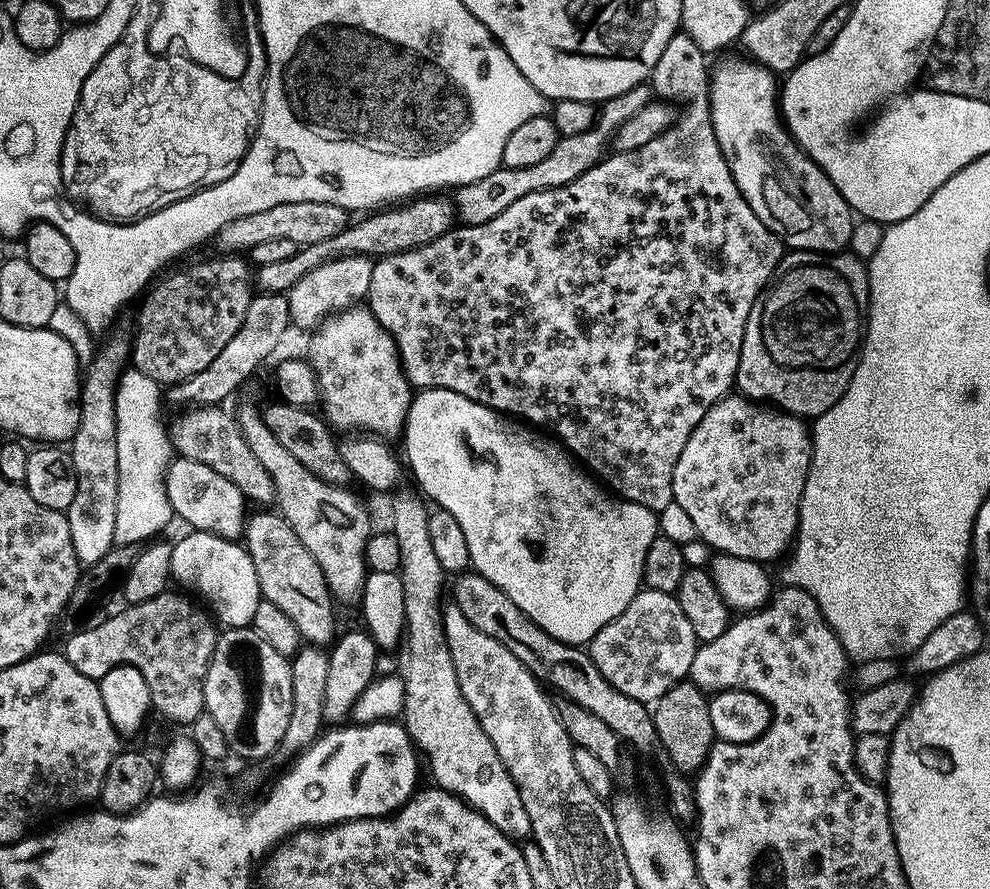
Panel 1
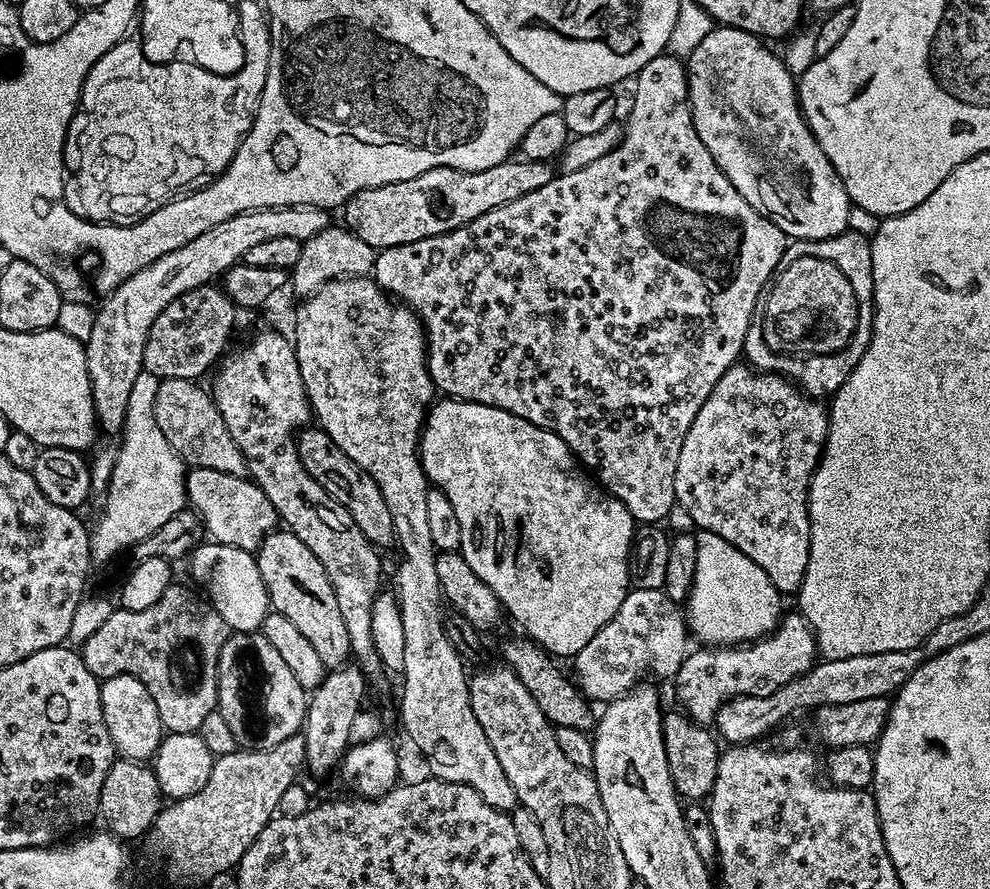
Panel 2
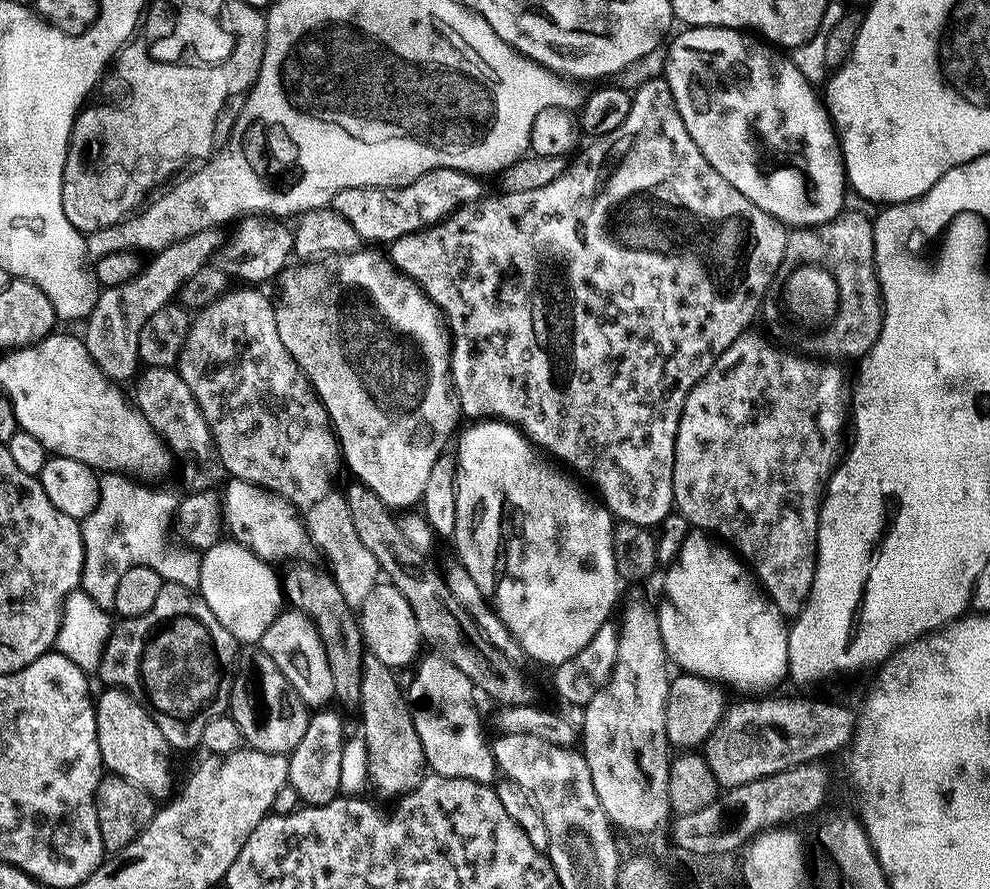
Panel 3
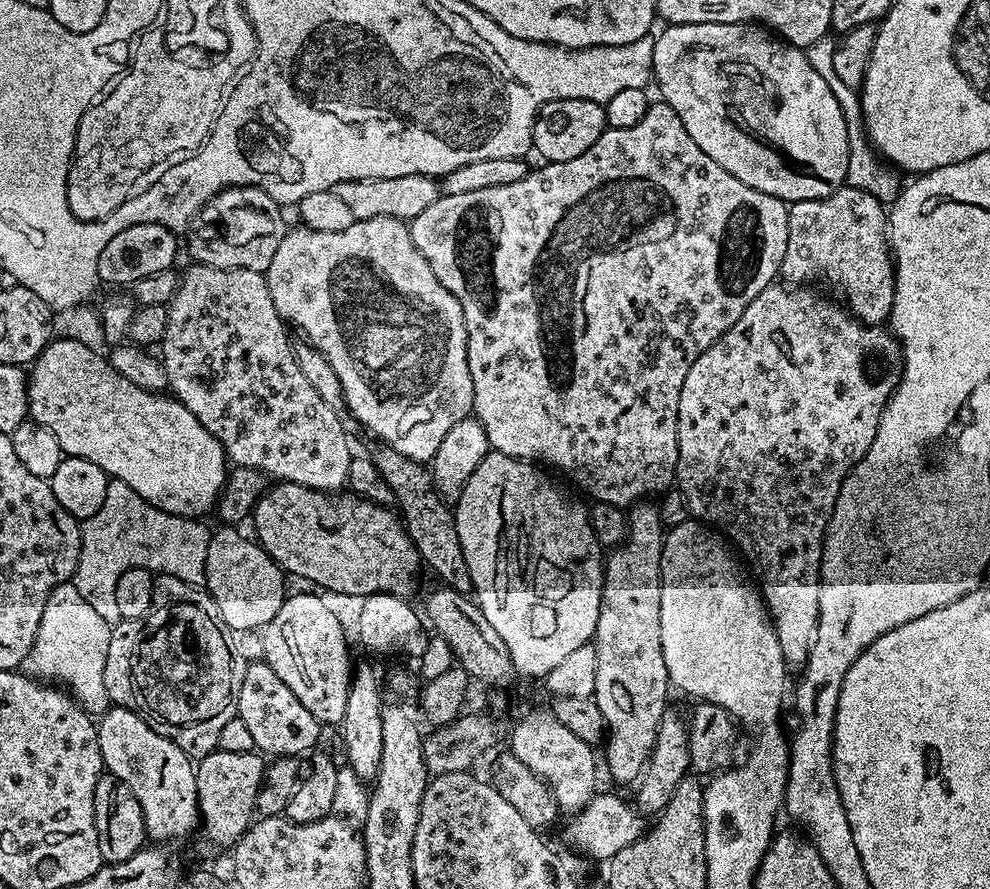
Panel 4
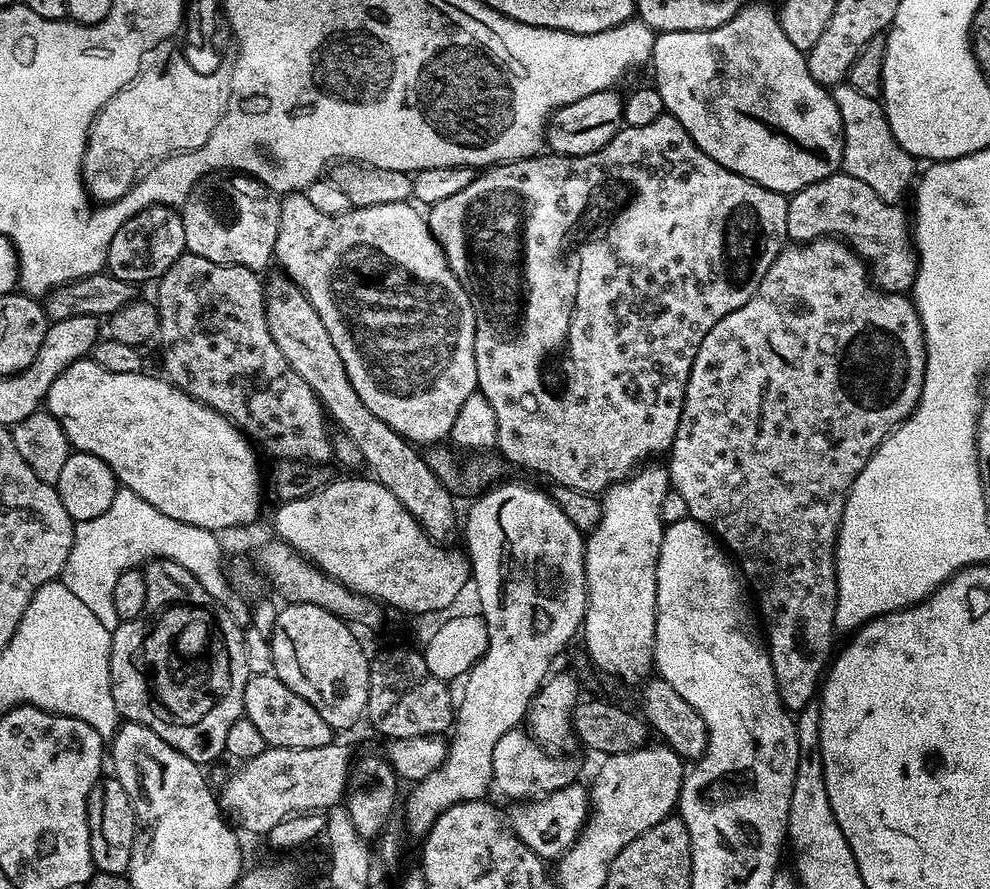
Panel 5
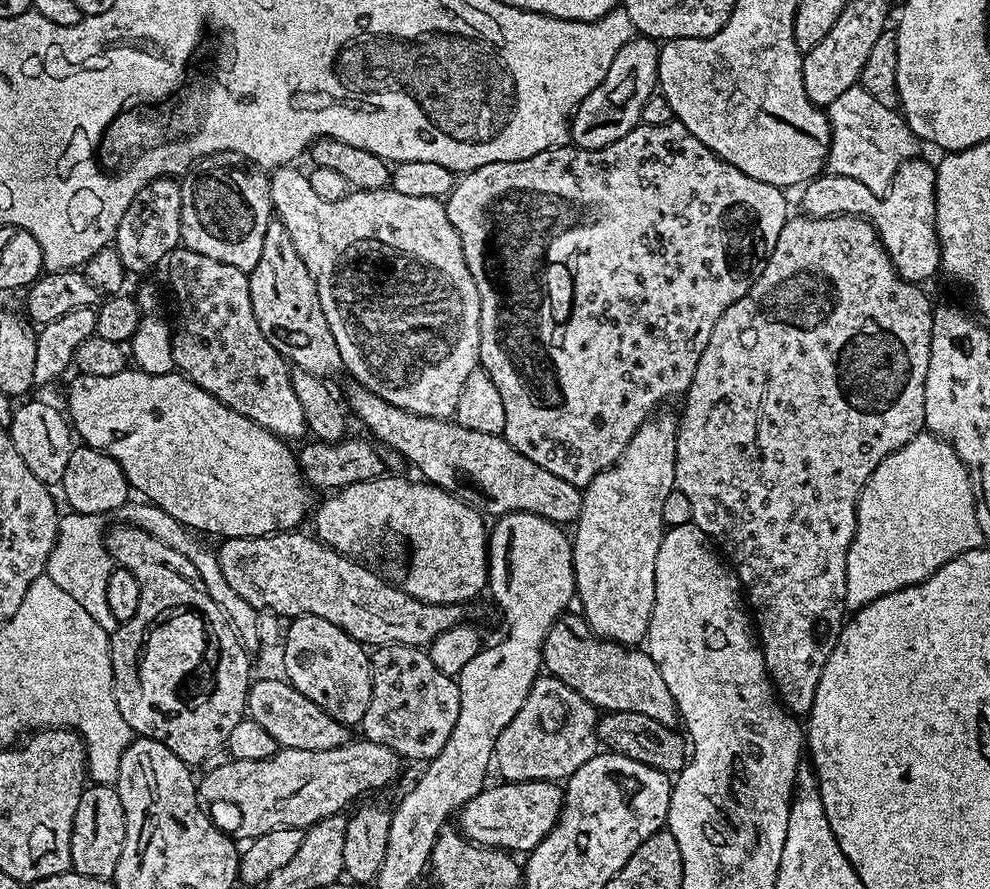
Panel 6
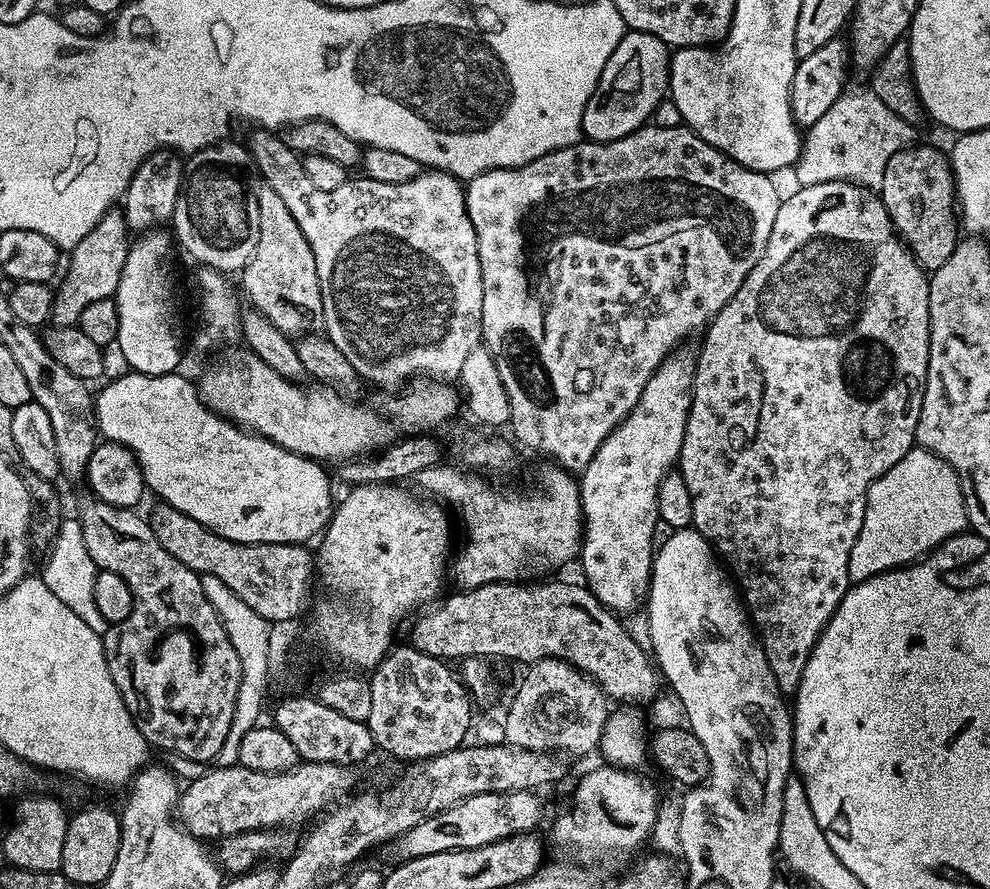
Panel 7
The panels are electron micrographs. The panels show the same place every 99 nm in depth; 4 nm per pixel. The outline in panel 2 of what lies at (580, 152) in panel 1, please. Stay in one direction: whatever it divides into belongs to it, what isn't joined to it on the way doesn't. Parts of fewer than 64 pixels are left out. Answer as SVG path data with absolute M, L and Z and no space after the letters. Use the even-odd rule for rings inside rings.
M509 158L498 166L490 166L490 170L477 172L463 172L455 166L438 166L406 182L393 180L386 186L355 192L342 205L343 227L377 250L413 244L431 236L444 236L474 222L474 218L482 218L482 214L498 206L514 202L546 186L546 182L552 180L554 168L551 163L516 159Z

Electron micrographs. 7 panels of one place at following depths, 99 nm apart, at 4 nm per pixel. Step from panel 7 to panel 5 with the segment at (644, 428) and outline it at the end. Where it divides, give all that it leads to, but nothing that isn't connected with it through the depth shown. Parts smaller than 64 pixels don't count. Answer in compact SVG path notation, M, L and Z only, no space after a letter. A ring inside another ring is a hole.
M648 462L639 470L632 473L627 480L619 480L617 484L608 487L603 493L600 505L602 514L598 526L593 532L587 533L584 541L584 577L586 578L586 590L588 591L588 601L584 611L584 623L582 625L582 640L588 647L588 656L596 663L596 668L600 672L605 672L608 676L617 676L620 680L625 680L628 684L639 685L649 679L654 672L654 657L656 654L656 559L662 550L662 538L666 527L662 518L662 498L670 491L670 477L667 467L660 462Z

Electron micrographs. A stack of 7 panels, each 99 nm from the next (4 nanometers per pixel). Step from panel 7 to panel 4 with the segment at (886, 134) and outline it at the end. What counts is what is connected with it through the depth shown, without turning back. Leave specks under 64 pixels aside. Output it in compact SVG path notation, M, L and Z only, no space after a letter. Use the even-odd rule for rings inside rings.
M826 35L818 42L814 42L806 51L810 66L814 66L814 70L818 70L818 74L822 74L822 78L826 78L826 86L830 86L834 98L838 98L838 106L842 106L842 114L846 118L846 130L848 131L847 183L858 190L866 190L866 194L874 194L874 198L878 198L881 204L885 206L891 205L892 201L900 196L902 187L901 173L895 167L885 163L876 149L872 147L872 141L868 139L868 133L864 127L864 115L860 113L860 97L857 89L844 85L838 79L838 74L834 74L833 47L833 37Z

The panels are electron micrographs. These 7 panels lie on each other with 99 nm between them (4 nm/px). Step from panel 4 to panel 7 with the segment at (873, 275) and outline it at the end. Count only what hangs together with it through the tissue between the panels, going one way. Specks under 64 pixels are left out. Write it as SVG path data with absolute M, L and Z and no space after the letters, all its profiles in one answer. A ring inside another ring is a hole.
M913 143L898 150L886 166L882 186L878 190L886 210L894 222L900 239L912 251L912 257L925 270L935 270L954 254L958 243L958 201L952 162L928 144Z

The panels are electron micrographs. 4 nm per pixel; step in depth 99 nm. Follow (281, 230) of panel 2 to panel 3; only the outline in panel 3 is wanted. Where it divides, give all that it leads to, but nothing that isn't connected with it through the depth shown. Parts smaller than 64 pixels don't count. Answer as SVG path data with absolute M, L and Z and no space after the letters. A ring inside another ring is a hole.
M207 228L190 238L169 244L161 252L155 253L149 259L152 261L149 264L147 261L138 275L130 278L130 282L104 288L99 293L97 304L83 325L82 339L90 358L94 358L102 374L106 374L109 380L131 381L137 375L141 367L138 338L142 335L142 326L146 326L146 322L150 322L158 310L168 307L181 295L184 285L209 263L208 256L215 257L221 251L220 234L217 229Z

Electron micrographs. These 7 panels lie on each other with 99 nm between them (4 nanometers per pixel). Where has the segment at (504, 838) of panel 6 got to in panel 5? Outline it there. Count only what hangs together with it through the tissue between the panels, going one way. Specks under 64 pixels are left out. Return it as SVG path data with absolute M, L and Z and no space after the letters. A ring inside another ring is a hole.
M580 782L568 784L562 790L554 790L549 796L542 796L538 800L525 800L511 805L512 809L506 812L506 819L512 829L512 833L522 841L534 854L543 856L545 861L552 862L563 856L565 850L571 846L580 836L581 830L588 822L590 815L590 792Z

